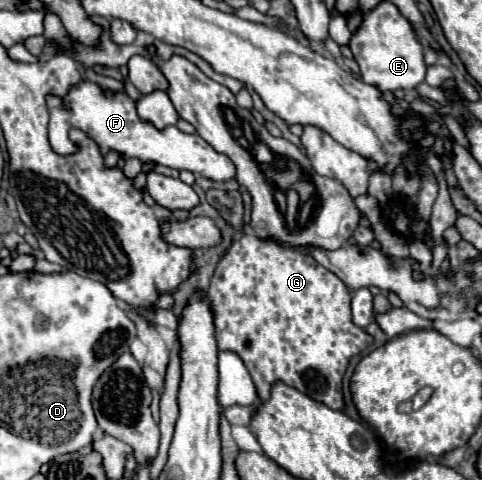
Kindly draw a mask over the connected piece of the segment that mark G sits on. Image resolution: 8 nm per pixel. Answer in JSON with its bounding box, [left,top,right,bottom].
[208,235,374,411]

